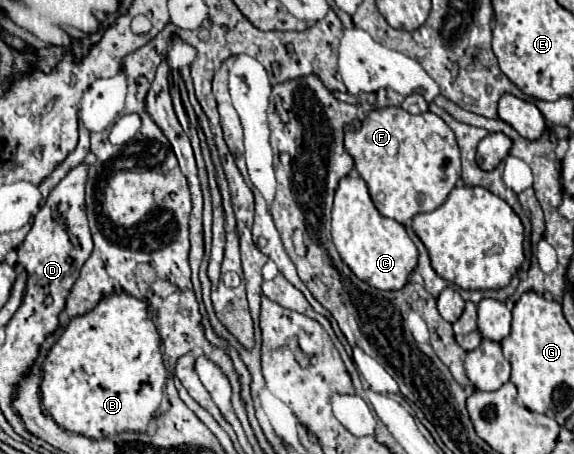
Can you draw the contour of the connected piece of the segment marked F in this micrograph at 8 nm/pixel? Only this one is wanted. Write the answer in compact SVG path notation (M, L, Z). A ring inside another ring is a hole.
M398 106L374 108L364 120L356 120L344 128L344 148L354 160L356 172L368 184L370 196L378 212L400 224L414 218L420 212L436 210L460 178L460 150L454 132L448 124L432 112L410 114Z

